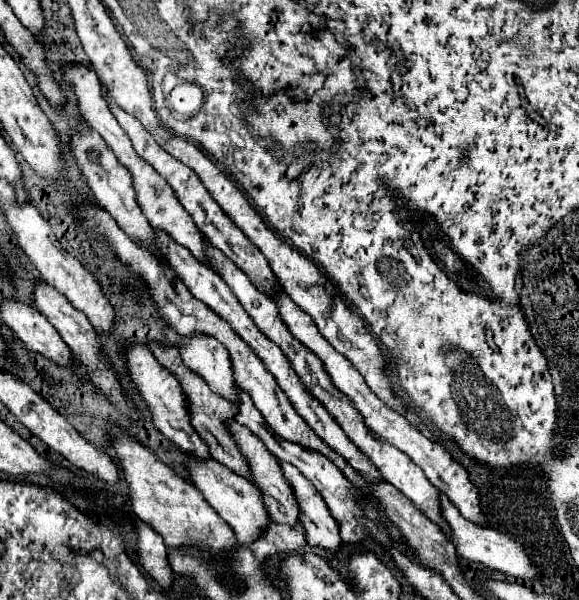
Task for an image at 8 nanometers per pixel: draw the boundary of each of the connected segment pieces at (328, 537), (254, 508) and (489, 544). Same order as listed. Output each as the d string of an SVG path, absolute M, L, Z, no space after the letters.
M279 461L279 467L283 471L283 477L289 481L297 505L299 505L299 521L303 523L305 537L311 545L325 547L329 551L335 551L341 543L339 537L339 525L327 511L327 505L323 497L315 491L315 487L289 463Z
M183 453L183 457L185 457L185 467L189 471L191 483L203 493L203 499L217 511L217 515L231 525L231 529L235 531L237 543L249 545L265 529L269 519L263 507L263 501L259 497L259 491L251 483L247 483L245 477L231 473L231 469L227 469L225 465L219 465L219 461L215 461L213 457L209 457L209 461L195 461L195 457L191 457L189 453Z
M439 491L439 505L441 505L441 515L449 525L449 531L445 533L449 541L453 541L457 555L467 559L467 561L475 561L475 563L483 563L489 569L497 569L501 573L507 573L511 577L523 577L523 579L535 579L537 569L531 565L527 553L523 551L523 547L509 535L499 533L491 527L481 527L473 521L463 519L463 515L455 509L455 505L451 505L449 497L443 495L443 491Z

